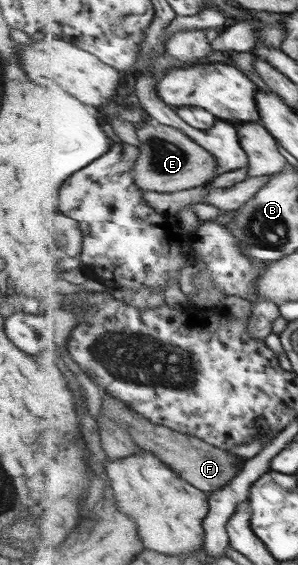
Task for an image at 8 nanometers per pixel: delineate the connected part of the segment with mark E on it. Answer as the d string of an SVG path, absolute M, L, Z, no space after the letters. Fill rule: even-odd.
M149 121L138 128L138 138L142 145L140 156L134 165L134 180L143 191L173 194L194 187L213 184L216 176L216 156L202 148L194 138L186 136L182 130L162 123Z

